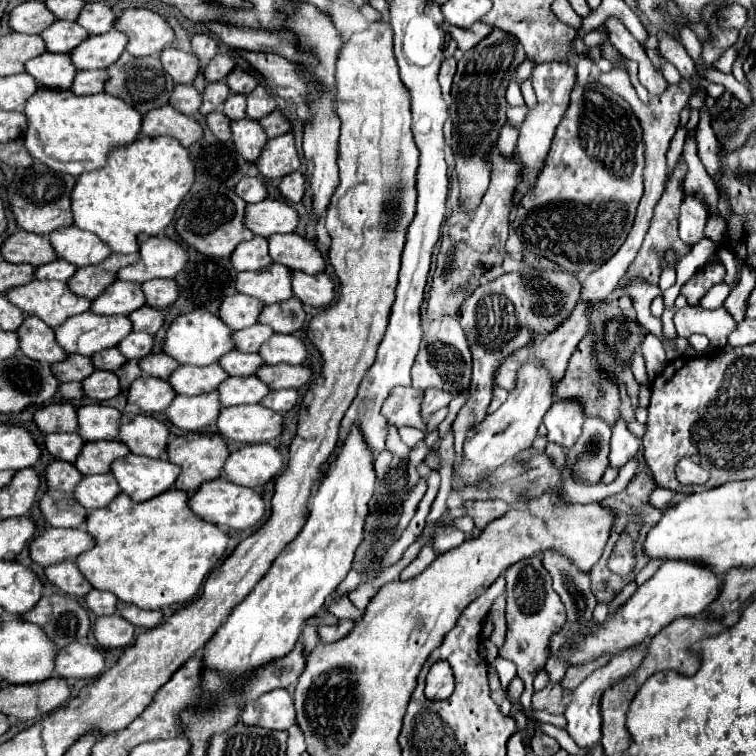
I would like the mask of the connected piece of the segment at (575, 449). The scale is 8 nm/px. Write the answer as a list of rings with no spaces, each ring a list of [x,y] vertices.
[[[600,417],[586,419],[582,435],[566,449],[566,461],[576,481],[598,483],[608,469],[610,425]]]

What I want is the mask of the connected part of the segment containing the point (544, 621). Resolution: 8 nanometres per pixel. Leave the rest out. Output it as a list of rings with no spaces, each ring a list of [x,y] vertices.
[[[524,559],[520,563],[514,563],[512,567],[506,569],[506,623],[508,623],[508,633],[506,641],[500,649],[500,655],[516,663],[518,667],[518,677],[524,681],[524,693],[520,697],[524,705],[525,715],[531,721],[530,697],[532,697],[532,681],[540,669],[544,669],[546,659],[550,655],[550,639],[554,633],[562,629],[566,623],[566,613],[562,607],[562,601],[558,595],[534,595],[534,559]]]

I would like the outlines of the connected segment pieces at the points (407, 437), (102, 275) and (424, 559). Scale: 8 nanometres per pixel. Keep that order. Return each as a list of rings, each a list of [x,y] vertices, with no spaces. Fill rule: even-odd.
[[[402,427],[400,429],[400,439],[408,445],[408,447],[414,447],[420,439],[422,439],[422,433],[414,427]]]
[[[112,253],[110,257],[106,257],[102,263],[98,265],[90,265],[90,267],[80,267],[68,281],[68,287],[72,293],[76,293],[78,297],[84,299],[94,299],[98,297],[104,287],[108,287],[114,279],[116,279],[116,271],[124,265],[136,263],[138,261],[138,253],[132,255],[118,255]]]
[[[432,541],[418,553],[418,557],[400,573],[400,581],[408,581],[412,577],[416,577],[418,573],[422,573],[430,563],[434,561],[434,551],[432,551]]]

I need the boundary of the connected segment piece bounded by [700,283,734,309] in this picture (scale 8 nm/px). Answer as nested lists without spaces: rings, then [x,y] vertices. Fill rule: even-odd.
[[[720,283],[720,285],[714,285],[706,295],[704,295],[704,299],[700,301],[700,305],[702,307],[720,307],[724,301],[726,301],[726,297],[730,295],[730,291],[734,289],[734,285],[732,283]]]

